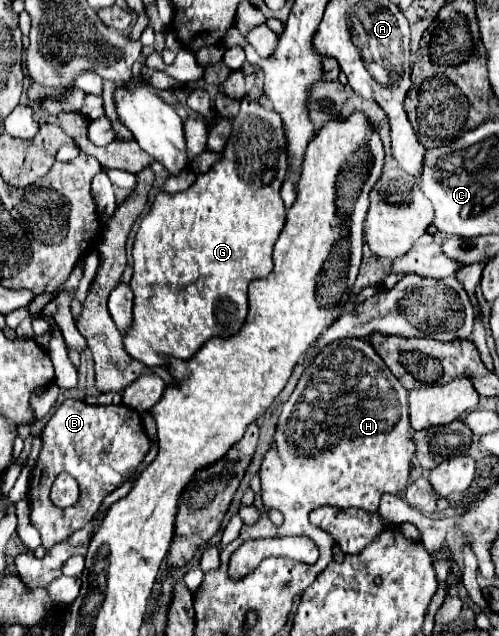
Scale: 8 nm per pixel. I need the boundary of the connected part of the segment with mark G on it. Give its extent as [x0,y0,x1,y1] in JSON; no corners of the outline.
[124,98,288,368]

